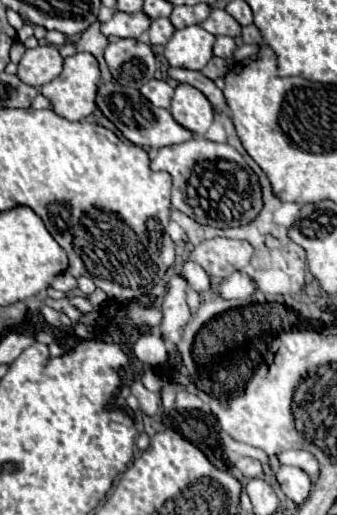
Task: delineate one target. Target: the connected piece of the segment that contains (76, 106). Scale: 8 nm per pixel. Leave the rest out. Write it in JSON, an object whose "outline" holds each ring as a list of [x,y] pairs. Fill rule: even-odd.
{"outline":[[[78,52],[64,60],[62,74],[52,82],[44,84],[40,88],[40,94],[44,94],[52,102],[56,114],[62,114],[68,120],[84,120],[96,110],[96,92],[100,82],[102,82],[102,74],[98,68],[98,60],[88,52]]]}

